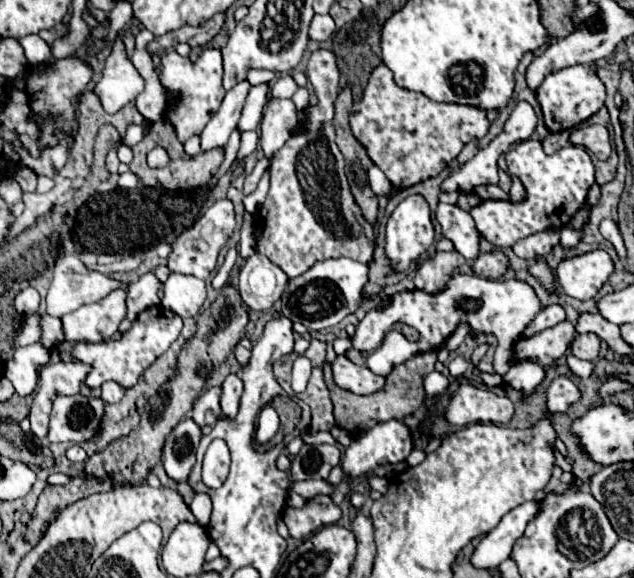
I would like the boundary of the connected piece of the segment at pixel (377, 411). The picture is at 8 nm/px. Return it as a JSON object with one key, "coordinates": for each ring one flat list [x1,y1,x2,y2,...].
{"coordinates":[[431,350,431,352,421,352,413,358,409,358,407,362,403,364,397,364,391,374,387,376,386,382,381,390,377,390,375,394,371,396,359,396,359,394,353,394,353,392,347,392,343,388,339,388,333,380,333,372,331,372,331,364,327,362,325,364,325,384,331,392,331,400,333,400,333,406,335,406,335,420,337,420,337,426,347,430,351,438,359,438,363,436,371,426,379,424,379,422,385,422,385,420,391,420,391,418,397,418,397,420,403,420,405,416,417,412,421,406,423,406,423,388,421,388,421,380,427,372,433,372,435,370,435,362,437,362,437,352]]}

